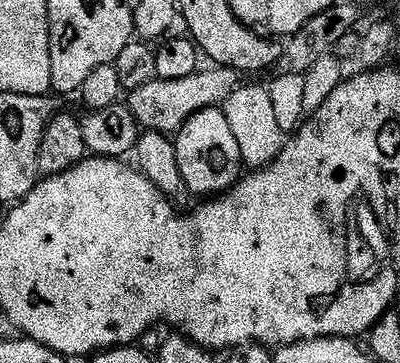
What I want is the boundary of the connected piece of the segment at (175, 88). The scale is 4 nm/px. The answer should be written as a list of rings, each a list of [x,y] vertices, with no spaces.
[[[216,66],[209,71],[198,70],[183,79],[150,81],[128,94],[127,106],[144,130],[173,135],[197,111],[222,106],[242,83],[242,74],[235,69]]]

